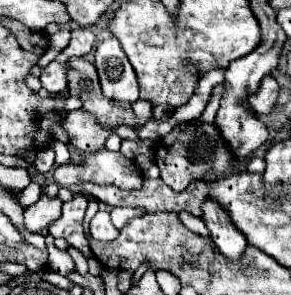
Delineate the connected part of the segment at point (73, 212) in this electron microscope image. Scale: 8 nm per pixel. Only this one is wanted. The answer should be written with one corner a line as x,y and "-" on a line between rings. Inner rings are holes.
74,191
74,197
62,205
62,215
50,225
50,235
54,237
64,237
72,247
76,247
86,259
92,257
88,239
84,235
82,219
84,211
88,207
88,197
80,191

